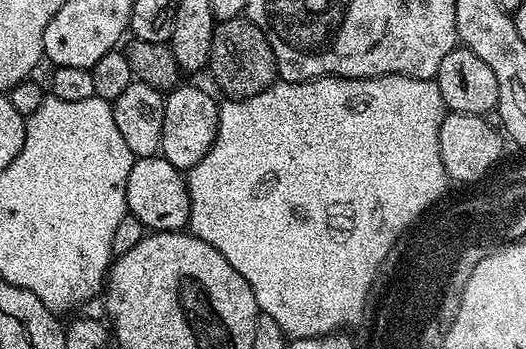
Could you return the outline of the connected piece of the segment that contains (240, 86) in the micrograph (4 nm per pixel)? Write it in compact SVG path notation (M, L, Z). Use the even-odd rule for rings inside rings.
M247 16L223 20L214 25L213 35L211 36L211 56L207 70L208 73L213 73L214 84L225 93L226 99L259 96L259 92L263 92L268 86L272 86L279 78L277 57L271 48L271 44L267 44L267 36L263 36L263 32Z

